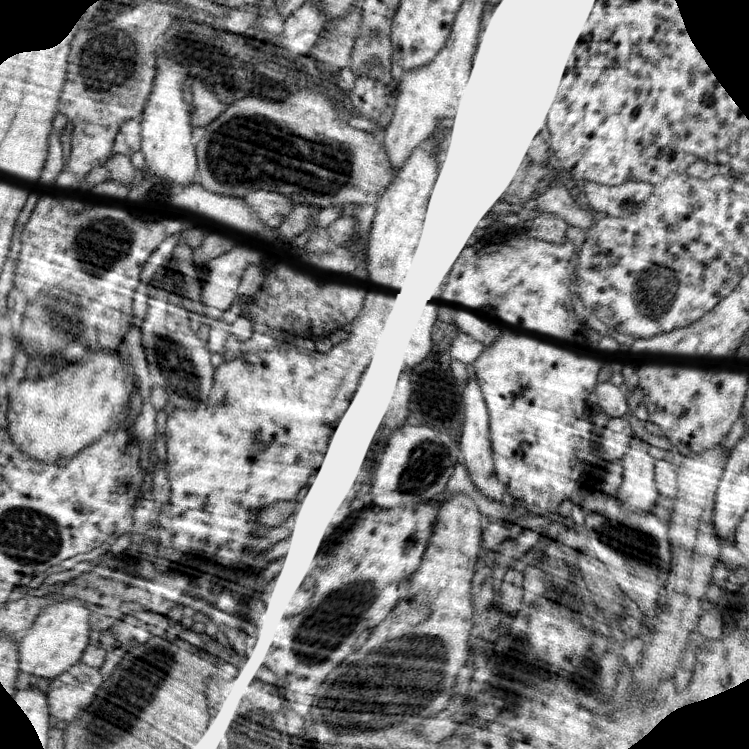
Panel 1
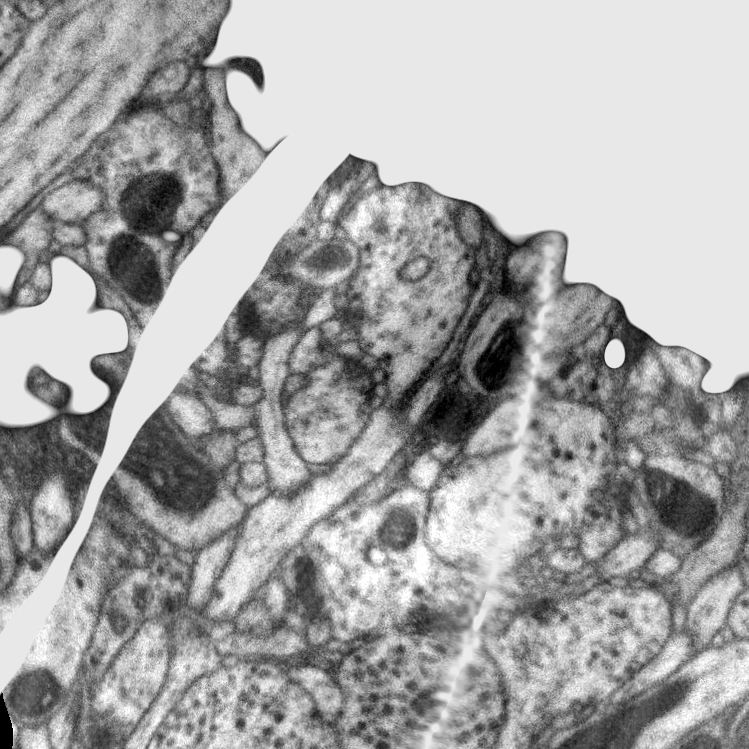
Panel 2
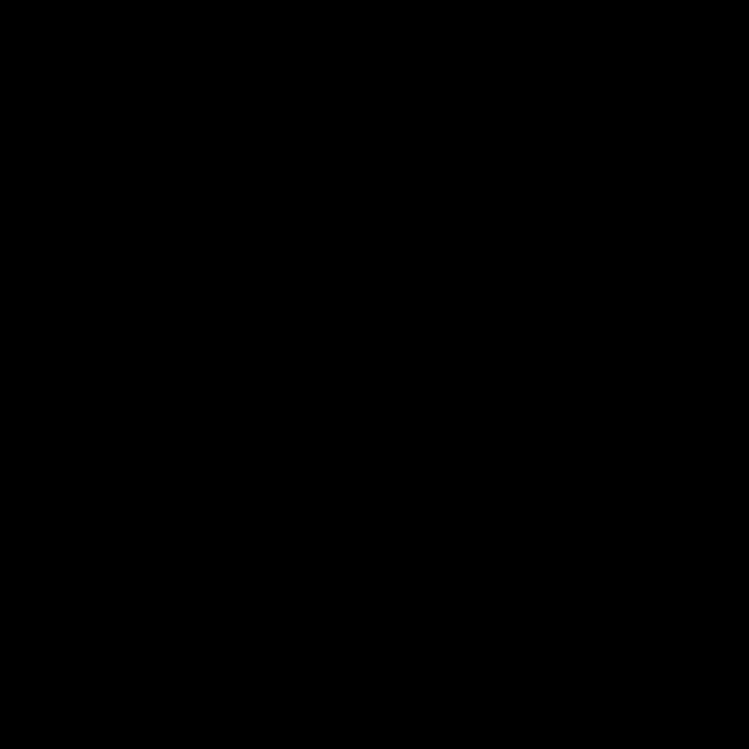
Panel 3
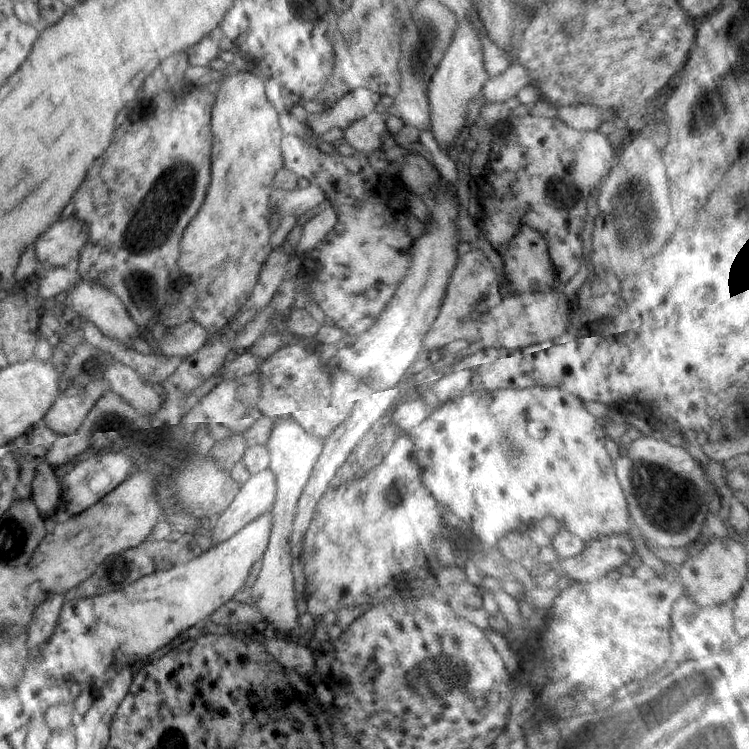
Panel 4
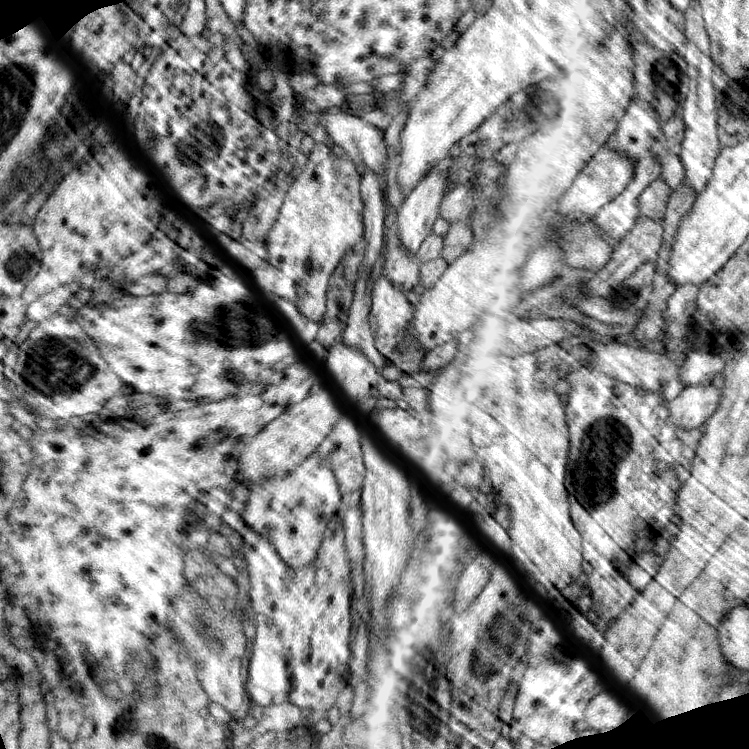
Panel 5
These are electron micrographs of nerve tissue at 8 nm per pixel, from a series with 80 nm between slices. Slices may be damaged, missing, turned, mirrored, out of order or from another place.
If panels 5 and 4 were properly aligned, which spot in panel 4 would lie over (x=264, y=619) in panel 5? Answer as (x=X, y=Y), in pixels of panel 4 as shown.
(x=575, y=205)

